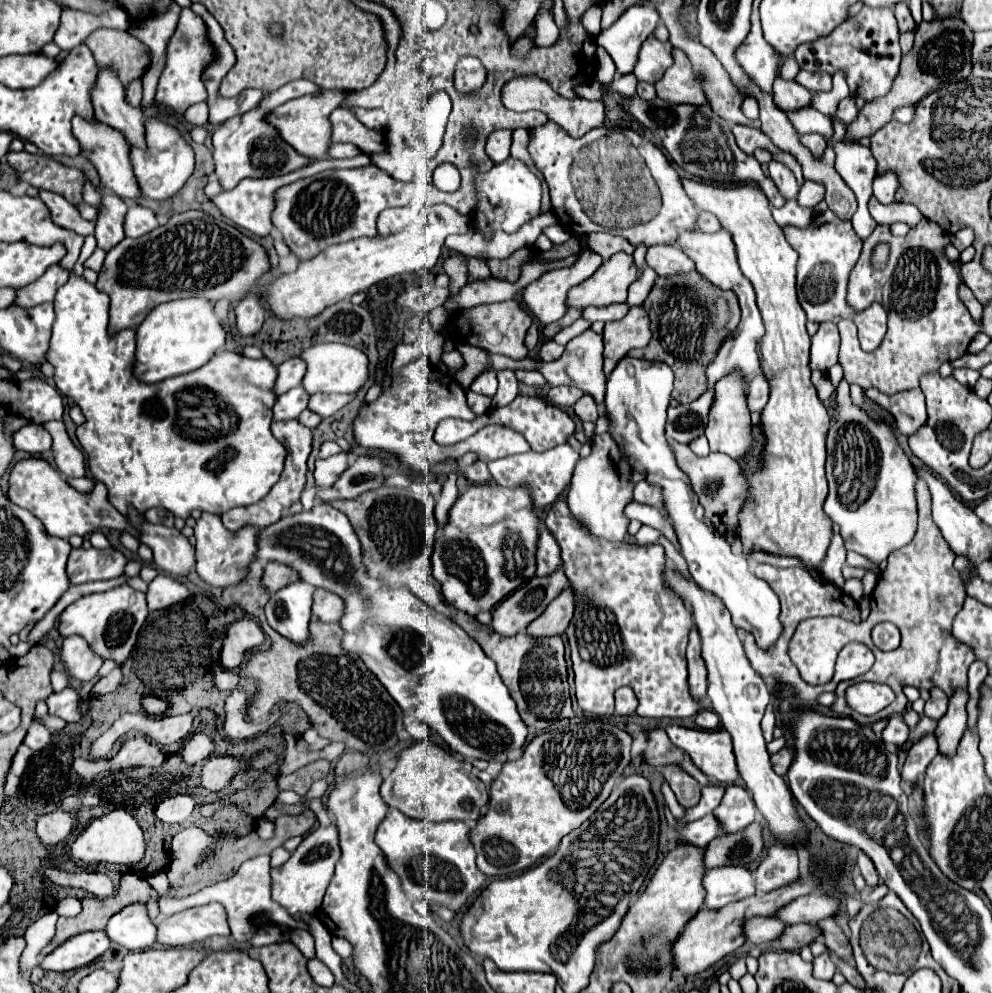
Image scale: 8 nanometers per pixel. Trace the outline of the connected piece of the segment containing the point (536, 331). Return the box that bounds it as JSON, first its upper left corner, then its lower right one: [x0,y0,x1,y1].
[525,319,540,350]

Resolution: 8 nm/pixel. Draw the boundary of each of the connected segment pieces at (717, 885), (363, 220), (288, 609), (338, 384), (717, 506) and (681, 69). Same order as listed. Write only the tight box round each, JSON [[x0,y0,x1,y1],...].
[[704,866,756,908],[274,164,412,260],[266,580,314,642],[302,344,368,394],[670,442,748,544],[656,48,706,104]]

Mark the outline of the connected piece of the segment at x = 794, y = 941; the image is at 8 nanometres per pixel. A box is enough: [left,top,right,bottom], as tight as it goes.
[774,924,822,950]

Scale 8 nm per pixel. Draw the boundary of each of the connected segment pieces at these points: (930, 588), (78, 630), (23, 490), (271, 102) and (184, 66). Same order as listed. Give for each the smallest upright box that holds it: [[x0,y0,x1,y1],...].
[[832,480,976,724],[58,584,148,664],[8,458,138,538],[212,82,316,190],[156,8,214,112]]

